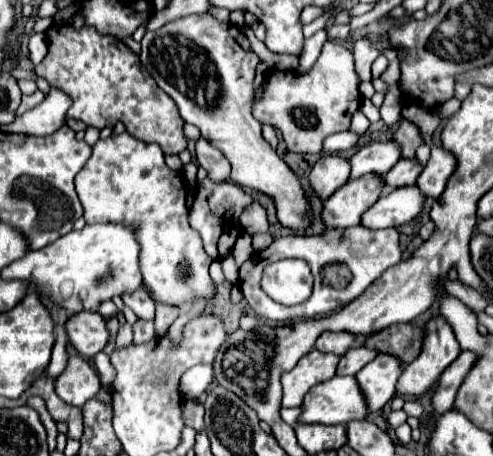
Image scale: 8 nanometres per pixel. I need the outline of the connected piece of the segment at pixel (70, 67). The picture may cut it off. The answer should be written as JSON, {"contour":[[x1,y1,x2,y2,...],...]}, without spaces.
{"contour":[[52,25,46,31,46,39,48,59,36,67,36,73,72,97,74,103,68,109,68,117,98,129,122,121,130,135,144,143,160,145,166,155,178,155,186,149,182,133,184,121,178,117,174,101,156,87,156,81,144,71,138,57,124,43,104,39,90,27,70,29,68,25,60,29]]}

